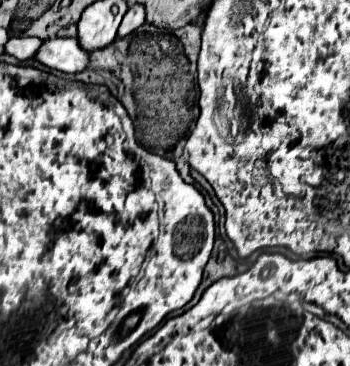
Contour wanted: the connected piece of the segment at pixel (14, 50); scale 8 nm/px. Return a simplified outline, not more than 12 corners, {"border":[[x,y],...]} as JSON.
{"border":[[11,36],[5,54],[29,60],[43,40]]}

